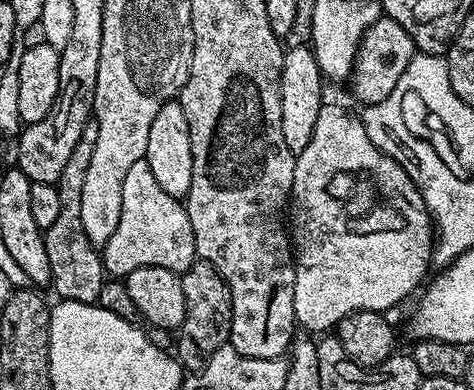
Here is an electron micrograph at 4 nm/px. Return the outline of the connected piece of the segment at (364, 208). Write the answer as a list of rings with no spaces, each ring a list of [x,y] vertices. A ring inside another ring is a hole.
[[[329,101],[319,108],[311,141],[296,159],[291,205],[287,210],[297,268],[293,297],[296,325],[302,331],[321,336],[332,331],[347,315],[360,310],[389,312],[426,281],[425,273],[433,262],[435,226],[417,185],[395,159],[382,152],[371,136],[367,136],[360,117],[357,119],[351,111]]]

